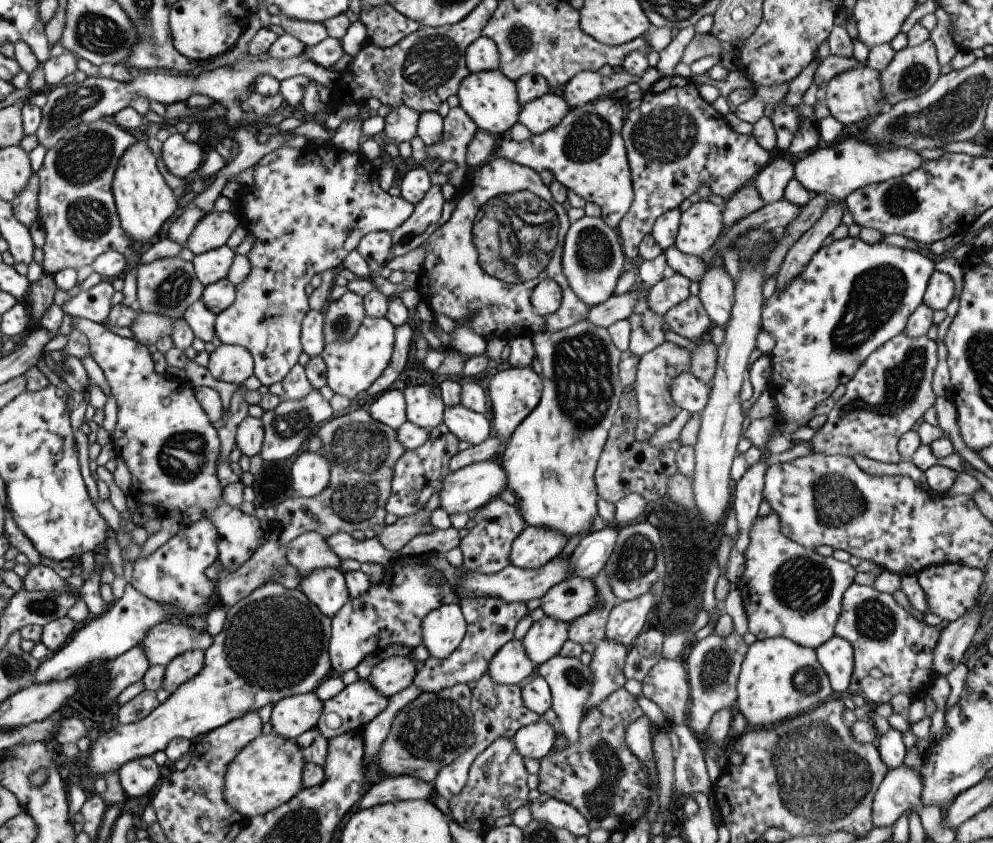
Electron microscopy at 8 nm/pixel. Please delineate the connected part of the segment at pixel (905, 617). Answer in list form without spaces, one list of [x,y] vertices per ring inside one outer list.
[[[849,584],[841,596],[841,612],[834,627],[834,636],[839,636],[851,644],[853,650],[853,668],[848,685],[848,694],[857,692],[865,702],[872,707],[887,703],[896,694],[906,694],[915,697],[924,692],[928,684],[935,678],[931,666],[931,652],[937,644],[937,638],[942,630],[927,626],[923,621],[916,620],[903,610],[891,594],[877,592],[872,586]]]

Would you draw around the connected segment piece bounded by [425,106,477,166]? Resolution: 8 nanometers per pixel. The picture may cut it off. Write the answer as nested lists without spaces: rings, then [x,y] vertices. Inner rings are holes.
[[[459,106],[449,108],[447,116],[442,118],[442,134],[439,142],[425,147],[425,154],[433,160],[455,162],[457,166],[466,165],[467,144],[475,136],[477,126],[467,117]]]

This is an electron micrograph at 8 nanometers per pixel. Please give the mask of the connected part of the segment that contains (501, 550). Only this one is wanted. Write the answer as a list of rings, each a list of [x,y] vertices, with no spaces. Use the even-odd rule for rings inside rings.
[[[499,497],[492,499],[474,514],[473,528],[464,531],[459,542],[459,550],[463,555],[462,566],[467,570],[477,570],[481,574],[494,574],[501,568],[509,565],[509,550],[513,540],[526,527],[517,510],[500,500]]]

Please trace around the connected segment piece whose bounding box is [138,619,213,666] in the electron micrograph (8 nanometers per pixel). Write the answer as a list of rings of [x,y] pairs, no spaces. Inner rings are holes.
[[[177,619],[153,626],[138,646],[149,665],[166,666],[175,656],[189,650],[204,652],[212,642],[212,637],[205,630],[197,632]]]

